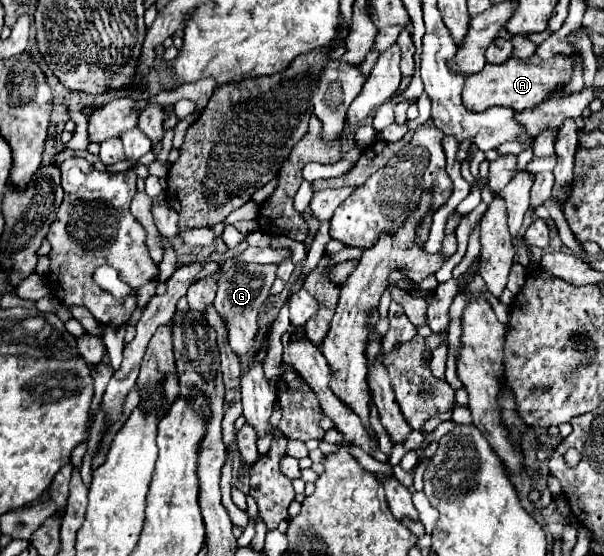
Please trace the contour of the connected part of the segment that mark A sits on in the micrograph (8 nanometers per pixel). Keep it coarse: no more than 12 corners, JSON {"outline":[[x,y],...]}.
{"outline":[[577,54],[485,64],[465,106],[535,108],[573,74]]}

